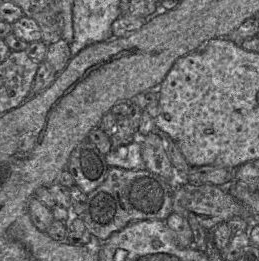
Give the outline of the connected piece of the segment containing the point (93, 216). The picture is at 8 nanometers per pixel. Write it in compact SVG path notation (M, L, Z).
M109 167L105 180L87 194L86 208L81 215L90 234L99 242L105 241L113 233L125 228L129 223L140 220L166 220L172 213L174 183L164 180L158 175L145 170L125 170Z

